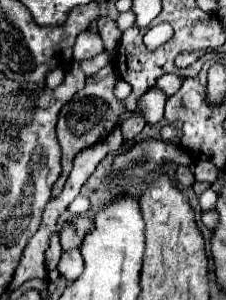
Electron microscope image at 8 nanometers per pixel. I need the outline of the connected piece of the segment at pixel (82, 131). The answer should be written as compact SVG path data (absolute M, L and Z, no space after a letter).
M106 65L104 69L100 69L96 75L92 77L86 77L86 85L84 89L80 89L60 111L60 117L58 117L58 125L56 125L56 133L58 133L58 141L60 141L60 147L62 147L62 175L58 177L58 181L54 183L52 187L52 199L58 197L58 193L62 191L62 185L66 183L70 171L72 171L72 161L74 157L90 147L90 145L96 145L98 141L104 141L108 137L108 133L116 127L118 123L118 115L120 113L126 113L122 101L118 101L112 93L114 85L118 81L118 73L112 65Z

